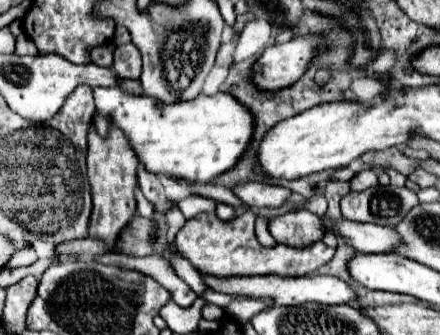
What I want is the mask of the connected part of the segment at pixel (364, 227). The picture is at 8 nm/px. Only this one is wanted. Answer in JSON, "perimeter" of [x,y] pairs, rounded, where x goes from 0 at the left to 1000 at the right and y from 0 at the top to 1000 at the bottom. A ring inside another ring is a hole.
{"perimeter":[[[736,651],[741,687],[768,687],[777,710],[805,734],[823,758],[882,758],[895,752],[900,734],[914,722],[909,699],[895,681],[859,675],[859,669],[795,669],[795,657],[773,657],[755,669]]]}

